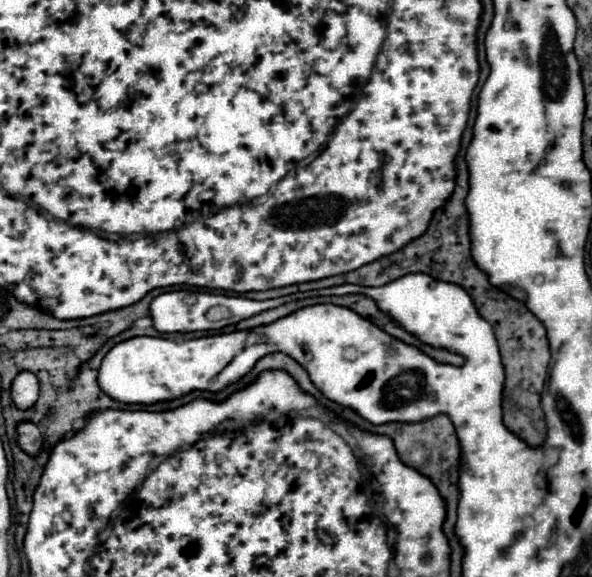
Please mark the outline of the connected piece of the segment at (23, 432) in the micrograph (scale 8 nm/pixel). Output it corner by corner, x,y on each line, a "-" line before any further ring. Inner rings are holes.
22,421
18,423
18,445
22,451
26,451
28,455
36,455
42,447
42,435
40,429
32,423
32,421

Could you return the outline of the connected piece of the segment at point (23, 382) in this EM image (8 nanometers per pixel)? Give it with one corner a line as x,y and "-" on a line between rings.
20,371
12,381
12,401
18,409
30,409
38,399
38,379
32,371

